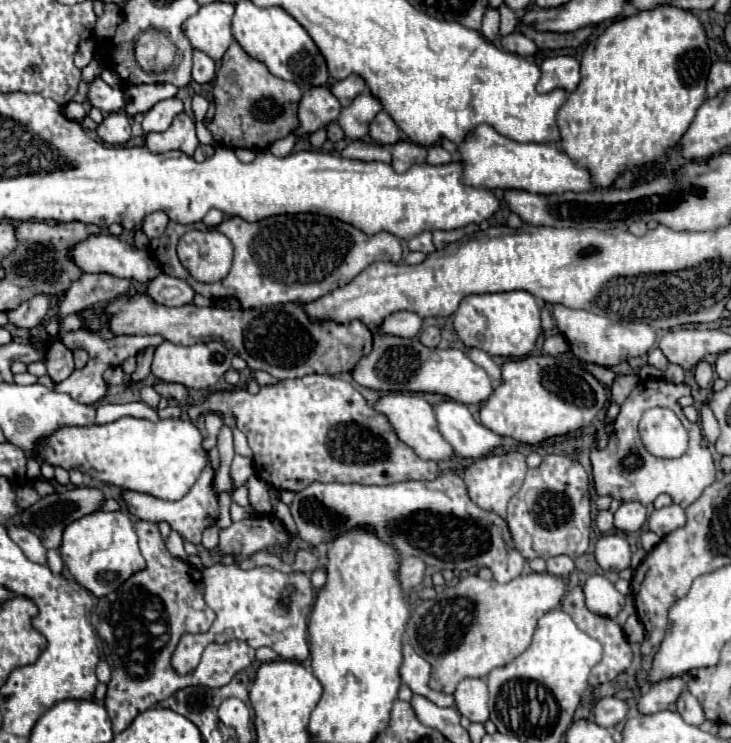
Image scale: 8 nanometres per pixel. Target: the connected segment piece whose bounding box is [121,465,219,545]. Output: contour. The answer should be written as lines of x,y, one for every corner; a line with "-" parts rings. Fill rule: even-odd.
211,465
205,467
205,471
199,475
199,479
195,481
195,485
189,489
189,493
179,499
179,501
163,501
157,499
153,495
147,493
137,493
137,491
123,491
121,499
127,503
127,509
131,515
145,519
145,521
153,521
153,523
169,523
173,531
177,531
181,535
181,539
191,541
195,545
201,543
201,531
209,525
213,525
219,517
219,505
217,505
217,493
213,489
213,469

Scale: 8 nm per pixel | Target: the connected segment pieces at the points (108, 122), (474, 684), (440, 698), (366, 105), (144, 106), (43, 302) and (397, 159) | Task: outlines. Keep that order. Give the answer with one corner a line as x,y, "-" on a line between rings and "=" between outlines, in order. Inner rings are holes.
109,113
97,127
101,141
109,145
125,145
131,137
131,123
125,113
=
463,679
455,689
455,705
459,713
473,723
485,723
489,719
487,697
489,691
485,679
=
409,643
403,645
403,665
401,665
401,681
405,685
409,685
409,689
417,695
423,695
431,701
435,701
441,707
451,707
453,705
453,697
451,695
443,695
443,693
435,693
429,689
429,671
431,665
419,657
413,647
=
365,91
363,95
357,95
349,107
341,109
337,123
341,125
341,129
349,139
361,139
367,135
371,119
375,119
375,115
381,109
383,107
379,99
375,99
375,95
=
155,83
155,85
131,85
123,89
123,95
127,95
127,107
123,111
127,115
137,115
149,111
155,103
163,99
175,97
177,87
171,83
=
35,295
33,299
21,303
15,311
9,311
9,321
17,327
33,329
35,325
43,323
47,311
49,311
51,295
=
401,141
397,145
393,145
393,161
391,161
391,167
399,173
407,171
411,165
417,165
417,163
425,163
425,157
427,157
427,149
417,145
417,143
411,143
411,141

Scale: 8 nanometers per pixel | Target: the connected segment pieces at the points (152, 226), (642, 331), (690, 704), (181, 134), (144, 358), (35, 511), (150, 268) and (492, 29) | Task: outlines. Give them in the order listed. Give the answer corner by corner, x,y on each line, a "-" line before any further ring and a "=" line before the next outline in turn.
155,211
143,219
143,231
149,239
153,239
153,237
163,235
167,223
169,223
169,217
163,211
=
555,305
553,317
557,321
557,329
565,335
571,351
587,363
611,367
611,365
625,361
627,357
639,357
655,345
655,331
651,327
647,327
645,323
619,325
619,323
613,323
591,311
577,311
577,309
569,309
563,305
=
683,691
681,697
677,699
677,713
683,717
685,723
689,725
701,725
705,721
703,717
703,709
699,705
699,701
689,693
689,691
=
179,113
167,131
147,133
145,139
147,139
145,145
151,153
165,153
165,151
177,149
177,151
183,151
185,155
193,155
193,151
199,145
193,119
187,113
=
147,347
137,355
137,369
131,375
133,383
139,383
141,379
147,379
147,375
151,373
151,359
153,359
153,351
155,347
=
75,487
75,489
69,489
69,491
59,491
59,493
53,493
53,495
43,497
41,501
37,501
29,509
23,509
21,511
21,525
25,529
29,529
31,533
35,533
41,539
41,543
43,543
45,549
57,549
61,545
63,529
71,521
81,519
81,517
85,517
89,513
95,513
101,503
103,503
103,493
99,489
=
89,235
87,239
83,239
83,243
77,243
75,247
71,247
71,261
83,271
83,273
109,273
115,277
127,277
139,283
149,283
151,279
155,279
161,269
155,263
155,259
151,257
151,253
147,249
137,249
125,241
121,241
115,235
=
487,9
485,17
483,17
481,35
483,35
487,41
499,39
499,11
497,11
497,9

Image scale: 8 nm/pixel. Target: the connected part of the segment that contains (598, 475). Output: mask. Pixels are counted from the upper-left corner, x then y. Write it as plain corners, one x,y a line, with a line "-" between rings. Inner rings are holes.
653,377
639,381
639,385
631,391
631,395
623,403
609,445
605,449
591,447
591,463
593,463
593,479
597,495
611,495
613,499
619,501
639,501
643,505
649,505
655,501
657,495
669,493
673,497
673,503
681,507
689,507
693,501
699,499
703,489
715,481
715,463
711,451
701,445
703,439
701,427
697,423
689,423
687,417
683,415
679,399
687,395
691,395
691,387
687,383
669,383
665,379
653,379
-
651,407
669,407
681,417
689,433
689,449
683,457
657,459
643,447
641,437
637,433
637,423
641,415

